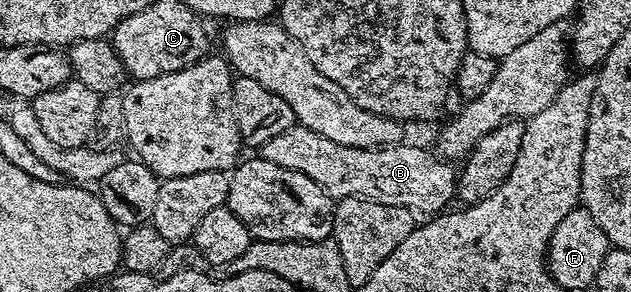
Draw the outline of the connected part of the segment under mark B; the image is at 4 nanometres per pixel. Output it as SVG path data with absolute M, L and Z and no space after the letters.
M294 125L286 129L286 133L278 133L278 137L270 137L270 141L266 141L263 145L262 157L266 161L272 161L274 165L280 165L282 169L292 169L310 177L310 181L317 183L333 201L369 199L372 203L407 207L413 213L419 213L421 216L424 214L424 217L432 217L443 212L449 206L447 203L456 199L457 168L451 162L443 161L435 154L432 156L430 152L423 151L420 147L404 146L354 149L346 145L337 145L334 141L326 141L326 137L318 133Z

